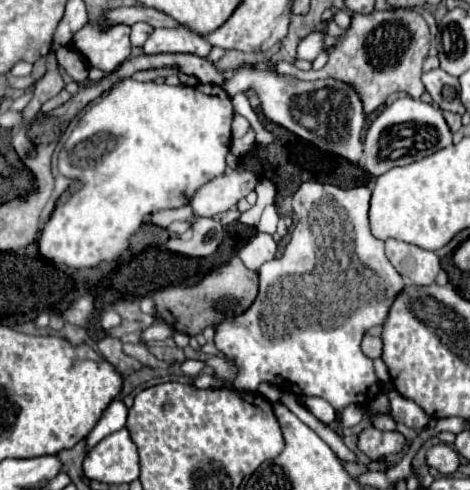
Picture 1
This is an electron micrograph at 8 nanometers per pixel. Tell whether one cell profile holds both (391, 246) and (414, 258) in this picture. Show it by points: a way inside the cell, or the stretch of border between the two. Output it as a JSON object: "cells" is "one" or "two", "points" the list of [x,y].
{"cells":"one","points":[[403,250]]}

